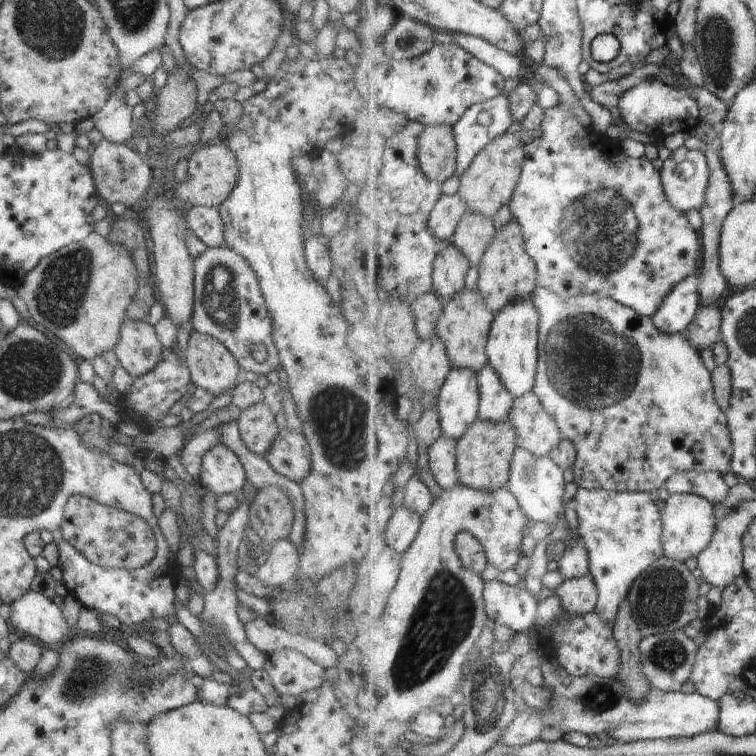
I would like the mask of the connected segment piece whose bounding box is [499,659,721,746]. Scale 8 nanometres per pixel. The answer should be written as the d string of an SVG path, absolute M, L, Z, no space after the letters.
M546 659L542 666L545 686L555 691L555 698L550 709L540 713L532 707L522 705L517 718L507 727L501 742L507 746L525 746L541 740L541 731L544 727L552 727L563 732L582 732L586 735L607 734L618 742L646 741L649 739L684 739L694 737L707 731L716 731L719 728L721 707L718 701L703 696L698 691L693 694L684 694L681 691L653 690L645 701L635 701L627 687L618 678L590 677L585 675L576 677L569 674L555 659Z

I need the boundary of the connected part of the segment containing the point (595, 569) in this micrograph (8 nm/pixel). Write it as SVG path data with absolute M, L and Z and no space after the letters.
M580 487L576 496L577 513L579 514L579 532L585 539L591 557L591 576L599 584L599 606L597 612L607 621L613 624L620 613L623 603L629 598L636 582L658 561L665 557L663 550L664 522L663 514L658 508L658 500L666 498L669 489L663 487L660 492L628 492L618 493L615 491L599 489L587 490Z

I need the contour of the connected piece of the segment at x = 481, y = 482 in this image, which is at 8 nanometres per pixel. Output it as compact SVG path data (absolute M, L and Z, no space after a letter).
M484 420L470 430L459 444L460 483L482 493L496 493L511 480L511 465L519 447L519 435L510 421L494 423Z

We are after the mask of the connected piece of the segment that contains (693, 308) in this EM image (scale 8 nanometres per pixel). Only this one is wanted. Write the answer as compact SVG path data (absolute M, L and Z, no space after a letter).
M698 274L683 281L663 305L663 308L652 317L655 324L668 333L680 333L690 330L699 318L701 295Z

